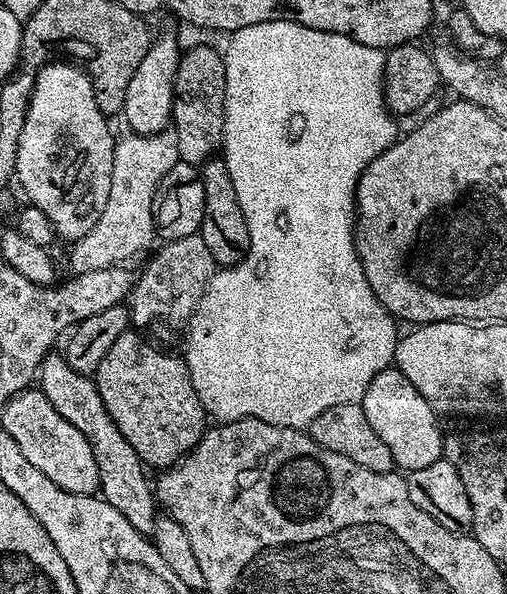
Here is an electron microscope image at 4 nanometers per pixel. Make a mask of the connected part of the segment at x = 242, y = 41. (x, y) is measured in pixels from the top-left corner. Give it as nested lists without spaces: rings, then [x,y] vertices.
[[[295,22],[252,24],[233,31],[229,38],[230,43],[224,49],[226,91],[222,97],[224,124],[220,154],[228,164],[228,176],[232,176],[232,185],[236,187],[236,200],[240,200],[240,212],[244,212],[244,220],[248,224],[250,245],[246,248],[246,255],[236,265],[215,269],[210,277],[204,296],[200,296],[188,319],[190,331],[186,334],[184,361],[192,388],[196,388],[196,396],[200,396],[200,404],[215,423],[259,418],[268,424],[306,430],[316,416],[336,408],[336,404],[361,403],[364,392],[368,392],[368,384],[393,363],[398,347],[399,323],[376,300],[376,292],[372,292],[372,284],[368,284],[368,276],[364,276],[364,268],[354,247],[354,193],[360,176],[364,168],[380,156],[380,152],[387,150],[400,137],[400,129],[394,123],[397,122],[395,115],[387,108],[386,94],[382,91],[382,83],[386,80],[386,56],[383,51],[368,48],[368,44],[360,44],[346,34],[324,32]]]

